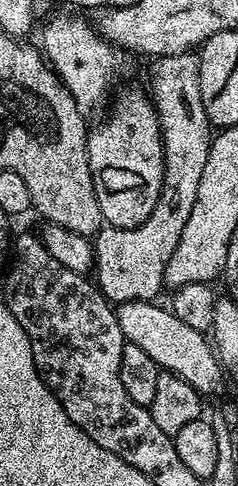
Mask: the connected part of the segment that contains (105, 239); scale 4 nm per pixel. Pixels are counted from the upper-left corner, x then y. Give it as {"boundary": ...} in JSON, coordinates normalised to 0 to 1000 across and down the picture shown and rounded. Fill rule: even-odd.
{"boundary":[[[807,105],[748,113],[697,113],[651,119],[634,134],[639,158],[655,169],[639,175],[630,200],[651,214],[655,237],[672,245],[672,276],[689,288],[681,393],[664,401],[664,418],[647,418],[647,434],[630,434],[622,449],[580,467],[542,471],[437,467],[399,481],[387,508],[399,537],[395,578],[462,623],[639,619],[668,607],[672,595],[693,593],[697,541],[714,541],[714,525],[731,525],[731,508],[748,508],[748,492],[765,492],[765,473],[782,469],[782,459],[798,453],[798,434],[815,426],[815,409],[832,401],[832,374],[845,372],[849,352],[866,346],[866,327],[882,321],[899,280],[891,247],[866,237],[866,220],[849,220],[836,115]]]}

